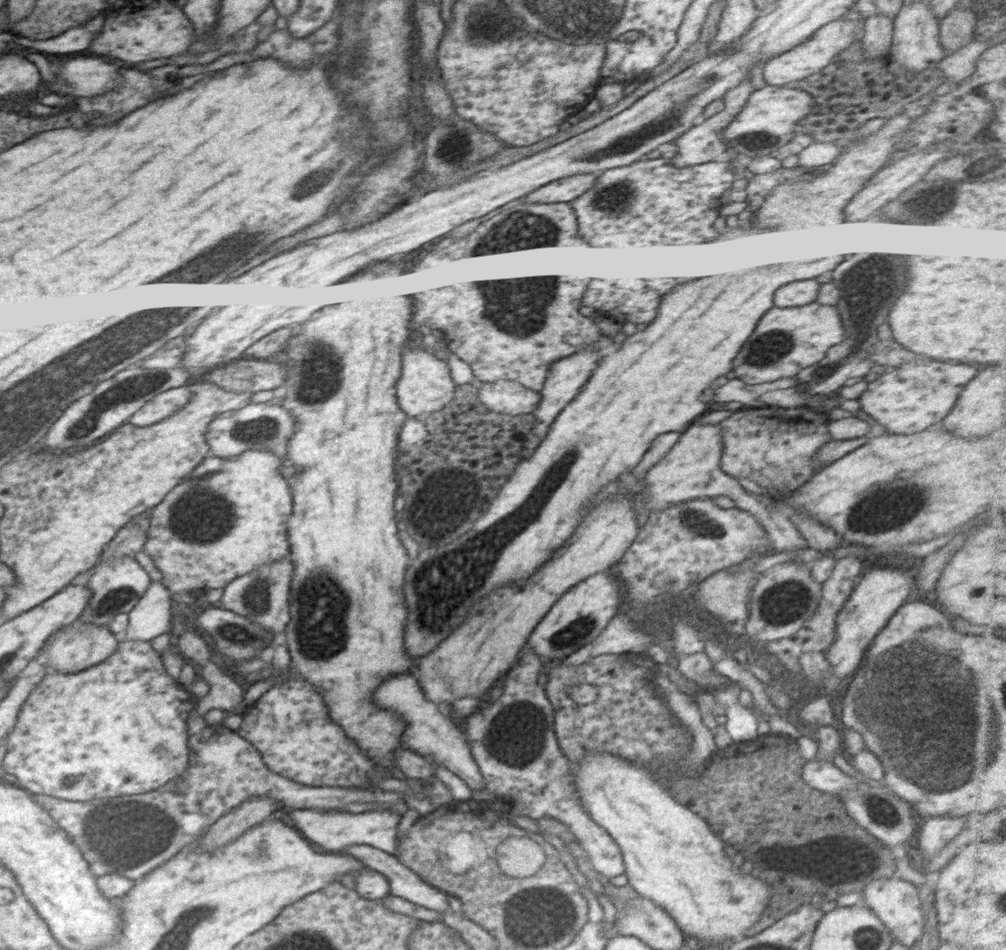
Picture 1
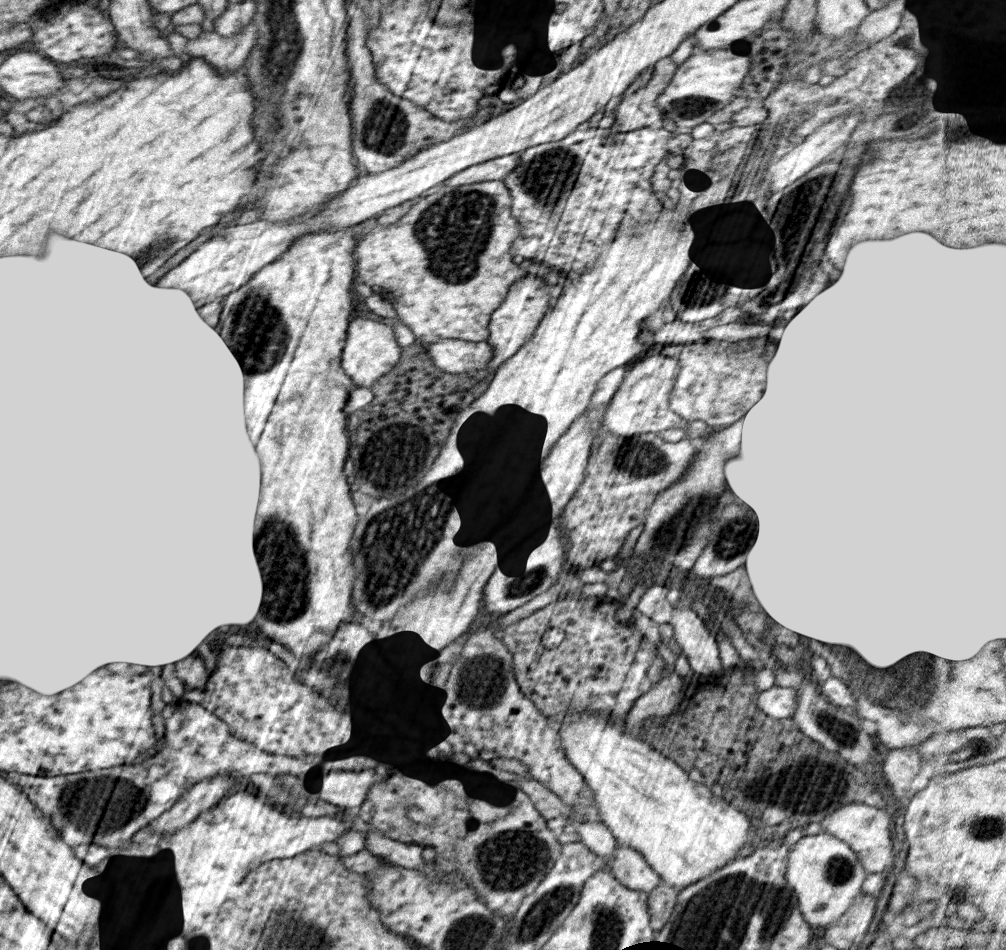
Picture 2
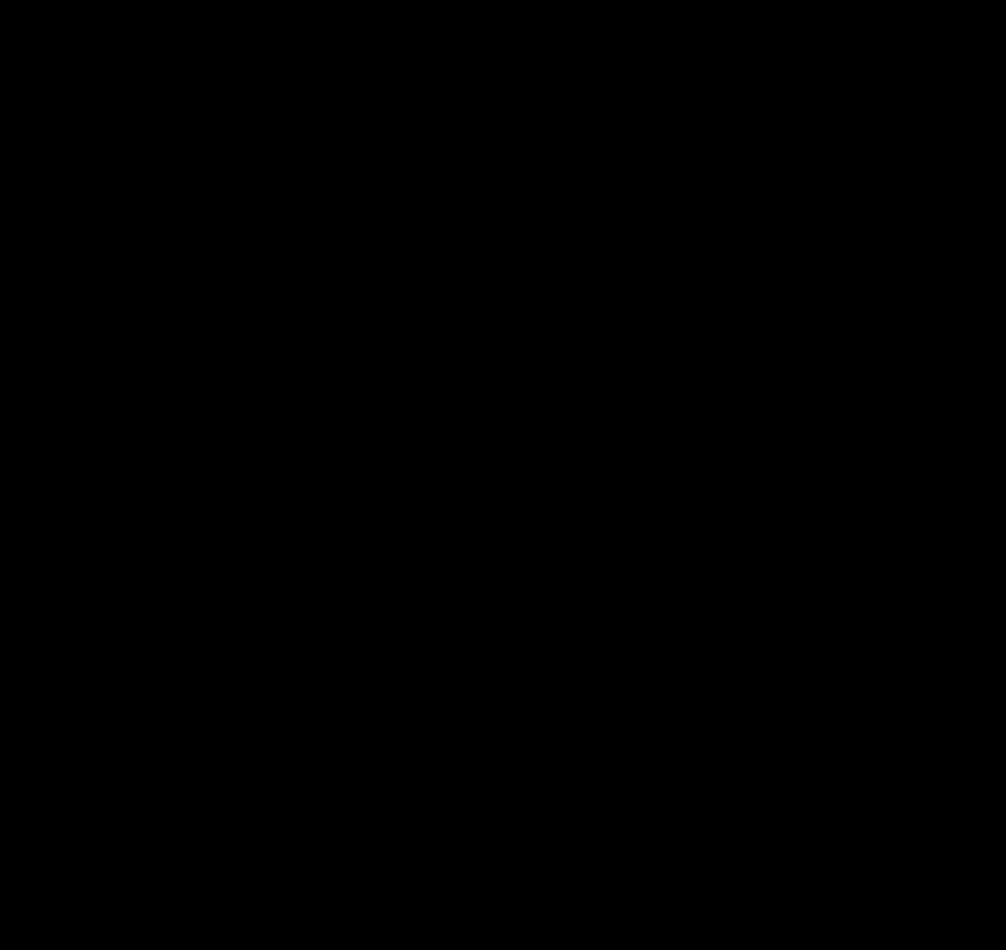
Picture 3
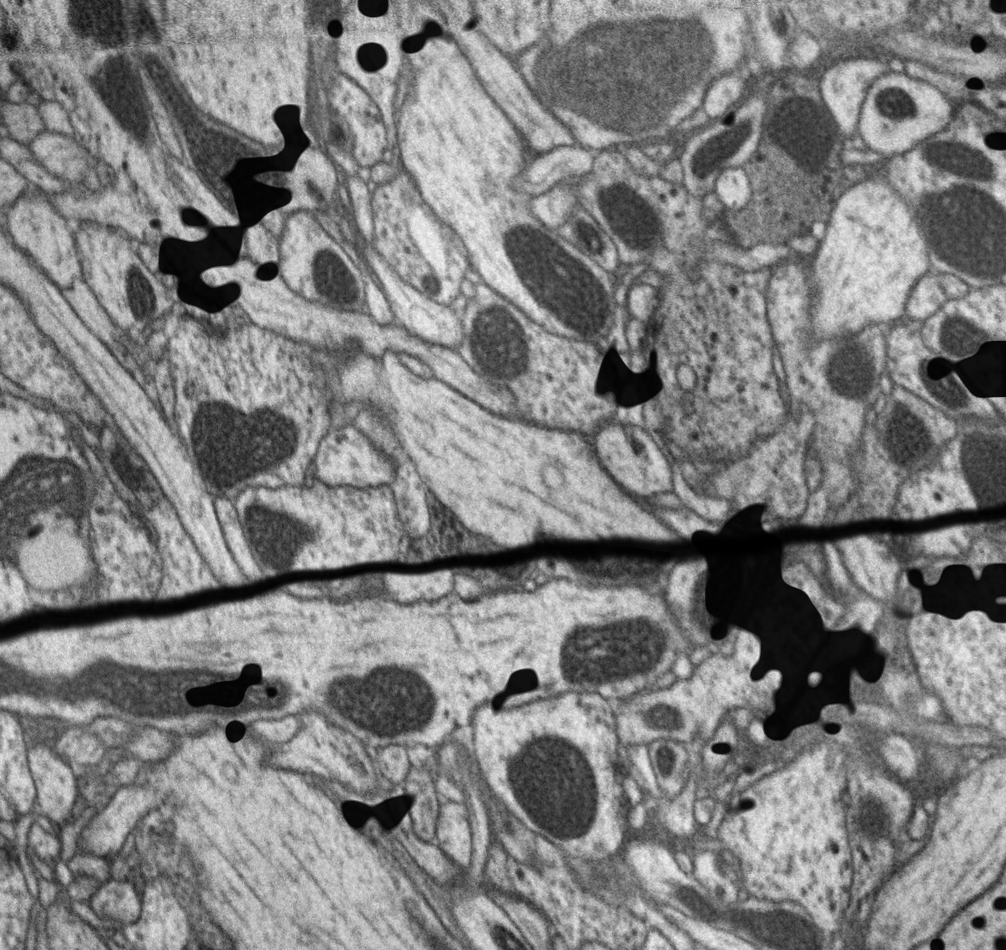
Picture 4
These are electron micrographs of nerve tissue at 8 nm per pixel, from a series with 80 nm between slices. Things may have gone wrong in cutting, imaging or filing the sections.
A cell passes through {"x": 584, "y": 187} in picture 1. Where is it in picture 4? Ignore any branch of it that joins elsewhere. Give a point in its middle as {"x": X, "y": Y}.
{"x": 226, "y": 511}

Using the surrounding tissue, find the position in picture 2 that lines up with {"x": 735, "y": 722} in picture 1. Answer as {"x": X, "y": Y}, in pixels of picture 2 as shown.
{"x": 694, "y": 653}

